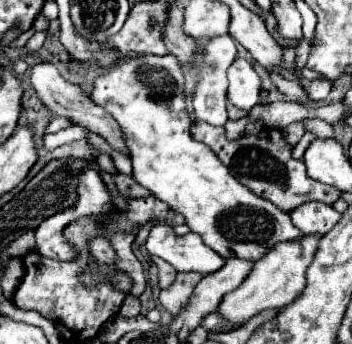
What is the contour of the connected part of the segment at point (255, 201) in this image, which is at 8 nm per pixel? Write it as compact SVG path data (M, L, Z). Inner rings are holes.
M166 53L166 55L138 55L126 57L116 61L112 67L102 69L102 73L94 79L94 89L90 99L104 107L120 125L128 157L132 161L132 177L142 187L150 189L154 197L166 201L170 209L182 213L186 217L186 225L198 233L204 243L214 249L222 257L240 257L240 259L260 259L268 253L276 243L302 237L302 233L292 225L290 215L278 209L274 203L254 195L236 177L218 161L212 149L198 143L190 135L192 119L186 109L186 95L184 95L184 75L180 61Z

